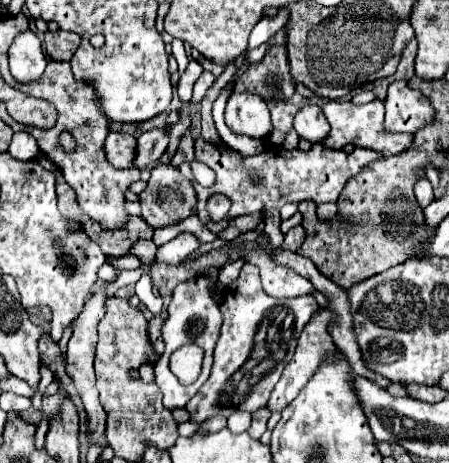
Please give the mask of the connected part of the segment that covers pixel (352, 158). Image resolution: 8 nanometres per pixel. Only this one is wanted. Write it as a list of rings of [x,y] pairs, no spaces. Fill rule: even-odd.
[[[196,140],[196,160],[204,162],[216,172],[216,182],[210,188],[202,188],[196,184],[198,216],[214,234],[218,234],[228,226],[226,222],[214,222],[206,210],[208,198],[214,194],[224,194],[226,198],[230,198],[232,206],[228,210],[228,218],[238,218],[250,212],[262,212],[268,208],[282,208],[288,202],[302,202],[302,200],[312,200],[316,204],[336,202],[346,182],[354,178],[364,166],[380,158],[382,154],[368,148],[358,148],[346,154],[344,150],[334,150],[322,144],[314,144],[308,152],[284,150],[282,146],[272,146],[258,156],[244,158],[230,148],[210,146],[204,140]],[[252,176],[260,178],[260,186],[252,186]]]

